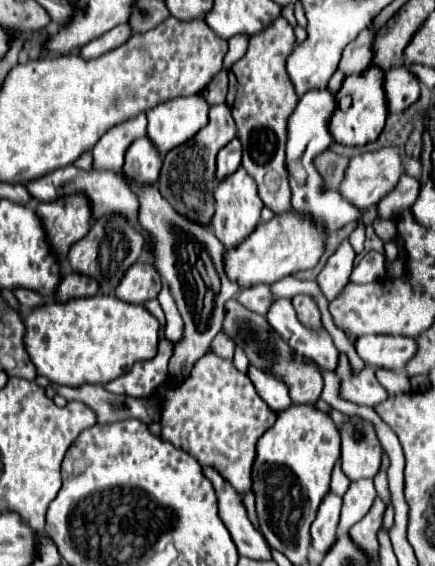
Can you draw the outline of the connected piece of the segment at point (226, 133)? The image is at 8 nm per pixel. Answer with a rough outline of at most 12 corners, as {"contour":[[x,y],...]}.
{"contour":[[227,105],[169,151],[157,187],[185,219],[209,225],[215,161],[235,137]]}

